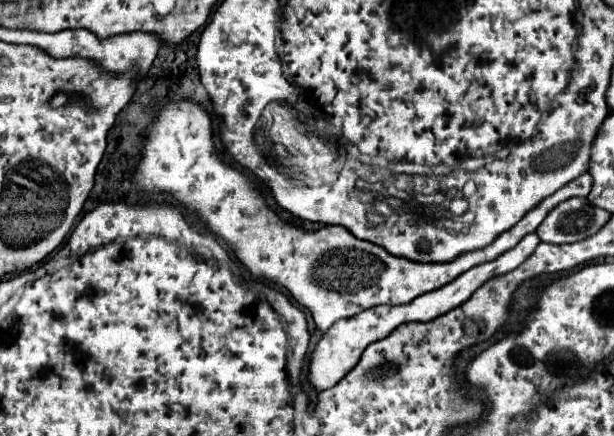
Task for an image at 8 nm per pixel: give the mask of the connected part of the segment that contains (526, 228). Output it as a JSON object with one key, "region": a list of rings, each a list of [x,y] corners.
{"region":[[[180,101],[168,103],[158,119],[150,123],[146,131],[146,145],[140,165],[132,181],[140,191],[164,191],[170,193],[175,203],[186,205],[190,211],[206,223],[214,235],[224,237],[236,251],[238,259],[250,269],[252,275],[264,275],[266,279],[282,285],[300,305],[310,309],[316,327],[326,333],[338,319],[354,317],[364,309],[376,305],[404,305],[428,291],[440,289],[454,281],[464,271],[488,263],[504,251],[516,247],[516,243],[534,233],[544,217],[568,197],[586,197],[592,191],[592,175],[584,173],[572,183],[564,185],[556,195],[550,195],[528,211],[524,219],[488,247],[472,253],[464,253],[452,263],[416,263],[390,255],[384,247],[352,237],[344,227],[328,225],[314,233],[290,227],[282,223],[264,203],[254,185],[232,165],[226,165],[216,155],[212,143],[210,115],[196,103]]]}

